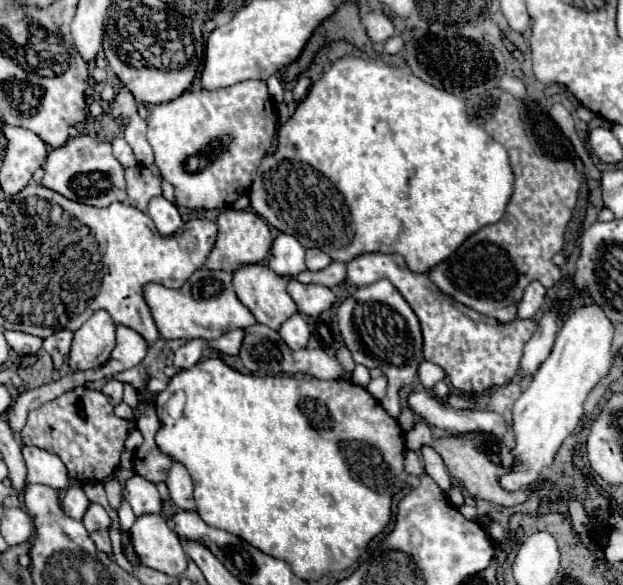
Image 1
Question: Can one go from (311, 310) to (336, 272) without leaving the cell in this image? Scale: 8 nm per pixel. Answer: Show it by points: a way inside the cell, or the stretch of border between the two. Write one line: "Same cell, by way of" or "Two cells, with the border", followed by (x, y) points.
Two cells, with the border (295, 278), (303, 283), (321, 284), (322, 286), (327, 286), (328, 288), (336, 290)

